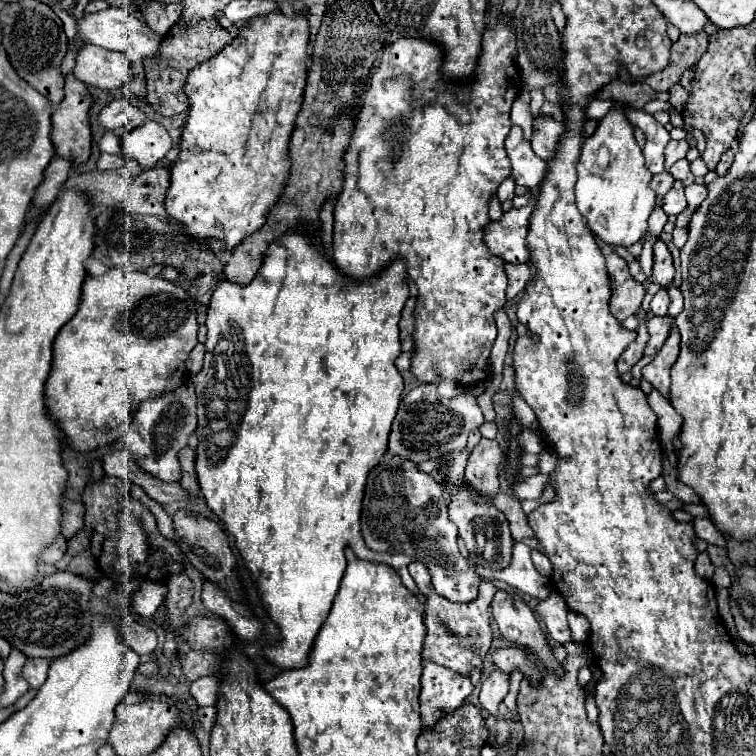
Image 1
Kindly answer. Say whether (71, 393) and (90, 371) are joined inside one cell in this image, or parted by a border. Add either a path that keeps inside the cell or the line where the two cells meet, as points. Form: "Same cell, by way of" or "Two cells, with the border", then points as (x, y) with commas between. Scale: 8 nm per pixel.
Same cell, by way of (80, 383)

